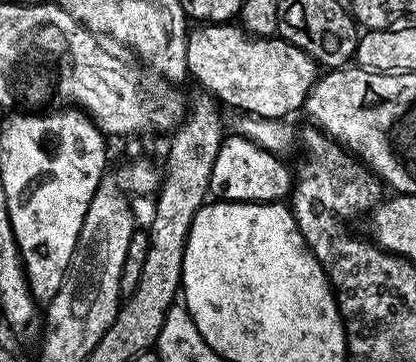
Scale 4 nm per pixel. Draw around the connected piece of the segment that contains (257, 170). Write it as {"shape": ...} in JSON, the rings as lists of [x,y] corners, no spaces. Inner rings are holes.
{"shape":[[[226,137],[211,167],[210,195],[223,202],[275,202],[284,199],[291,190],[291,170],[281,162],[284,161],[278,155],[259,148],[259,144],[249,138]]]}

